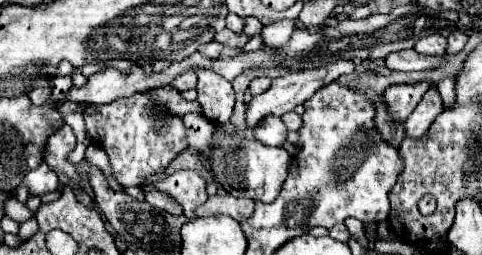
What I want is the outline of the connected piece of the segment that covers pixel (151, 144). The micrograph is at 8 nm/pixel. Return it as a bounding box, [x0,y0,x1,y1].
[83,94,187,186]

